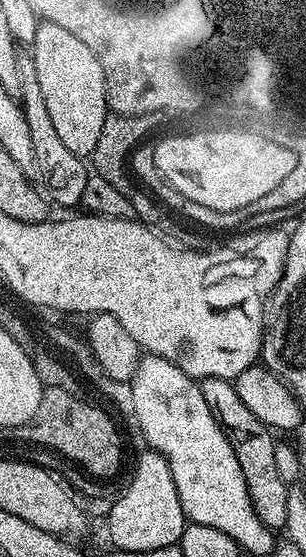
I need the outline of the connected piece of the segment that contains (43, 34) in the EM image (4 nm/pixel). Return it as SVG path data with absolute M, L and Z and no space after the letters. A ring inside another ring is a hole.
M41 21L38 32L32 43L30 53L34 60L34 72L38 72L38 88L42 88L42 100L46 100L46 109L50 112L50 120L58 136L70 148L70 152L81 156L91 156L98 144L98 136L102 136L102 124L110 113L106 96L106 80L102 72L102 64L98 64L98 56L74 36L74 32L66 32L62 24Z

